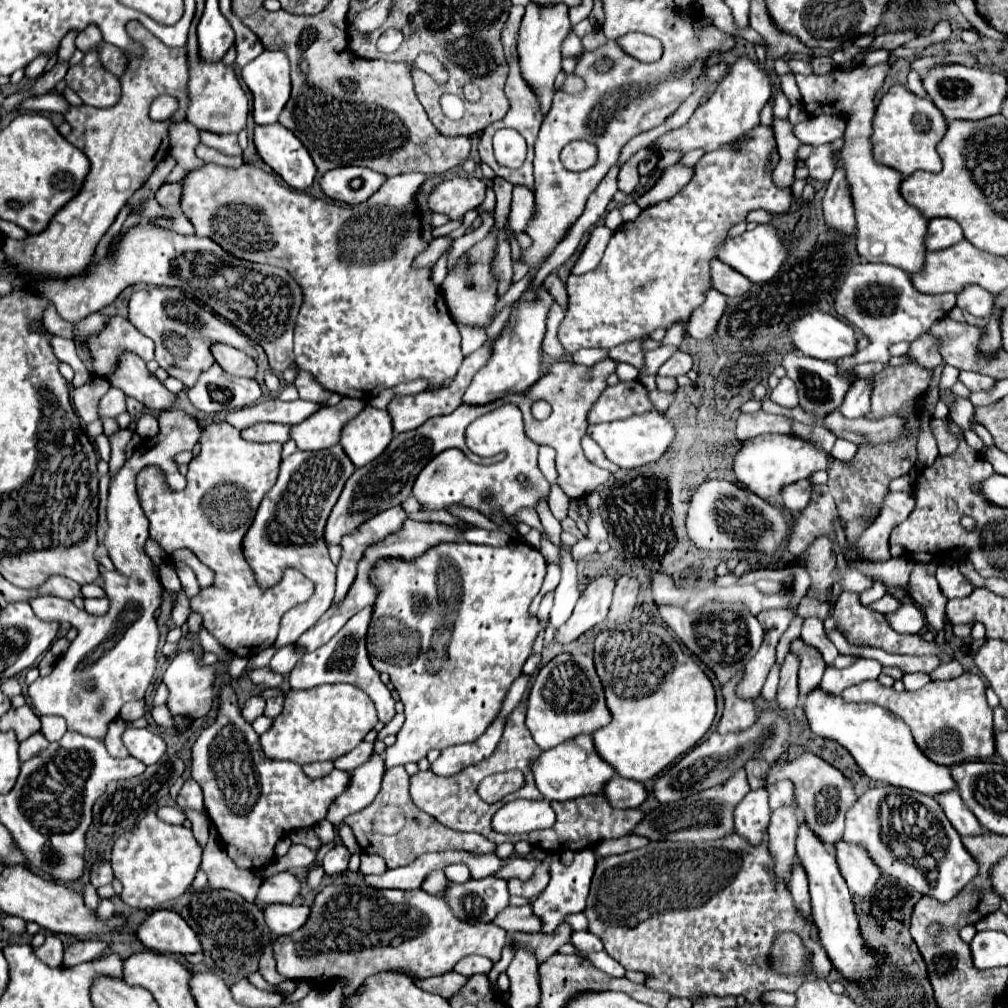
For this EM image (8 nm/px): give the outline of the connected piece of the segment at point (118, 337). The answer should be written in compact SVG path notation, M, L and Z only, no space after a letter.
M114 315L108 317L108 323L98 331L98 335L92 335L88 339L88 351L92 355L92 367L98 377L108 379L122 355L134 353L146 363L154 359L154 341L150 341L146 335L142 335L128 319Z

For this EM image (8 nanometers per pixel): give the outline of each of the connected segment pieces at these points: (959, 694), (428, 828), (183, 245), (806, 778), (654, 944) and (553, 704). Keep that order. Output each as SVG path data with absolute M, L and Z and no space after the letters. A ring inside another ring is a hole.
M966 671L960 677L950 679L950 681L930 681L926 687L922 687L920 691L914 691L914 693L910 693L910 691L898 693L898 691L894 691L890 687L884 687L878 679L876 681L864 681L864 683L858 683L854 687L844 689L842 697L846 701L852 701L852 703L874 703L874 705L880 705L880 707L892 711L894 715L898 715L902 721L908 723L918 749L930 761L934 761L938 765L950 767L950 765L958 765L958 763L968 761L968 757L972 757L972 759L988 759L988 757L994 755L992 709L986 703L986 685L976 673Z
M402 765L388 769L384 775L382 789L380 789L378 797L366 809L362 809L354 815L348 815L348 819L344 823L350 825L350 829L354 831L354 837L358 841L360 849L364 853L370 853L370 855L380 855L386 861L388 869L410 865L424 853L440 853L440 851L452 851L452 849L470 851L474 855L496 853L496 845L490 843L488 839L484 839L482 835L460 833L460 831L454 831L450 827L444 827L434 817L430 817L428 813L418 809L410 799L408 773L404 771ZM392 821L400 821L400 825L396 827L396 823L392 823Z
M150 223L132 227L122 241L118 245L112 243L110 249L114 249L114 255L106 257L96 267L92 263L86 277L36 283L36 289L56 305L56 311L62 319L78 323L86 315L110 305L124 287L134 283L178 287L204 301L218 315L236 325L244 335L262 345L270 367L276 373L282 373L294 363L292 331L302 305L302 291L284 269L236 259L208 237L184 237L172 229L160 229Z
M804 753L796 757L792 763L786 761L782 767L772 767L772 771L768 773L768 783L780 781L780 779L790 779L796 785L796 801L798 801L798 807L804 811L804 819L808 827L824 843L838 841L844 831L846 811L850 809L850 803L858 799L854 791L854 783L848 777L844 777L842 771L838 771L836 767L832 767L830 763L826 763L814 753Z
M728 835L722 839L714 839L710 843L678 843L678 841L650 841L648 847L638 849L638 851L630 851L630 853L622 853L622 855L610 855L598 861L596 871L594 871L594 883L590 887L590 899L586 901L586 911L584 915L588 917L588 931L592 931L596 937L600 937L600 941L604 943L604 951L616 959L624 969L636 969L642 971L646 975L650 975L648 979L648 987L658 989L658 991L668 991L674 997L688 997L692 999L694 995L716 995L716 997L726 997L726 995L742 995L748 1003L760 1001L760 997L766 991L772 989L780 989L780 991L788 991L788 993L796 993L796 989L802 985L802 979L788 979L788 977L780 977L774 975L768 967L768 953L772 947L772 941L776 937L778 931L798 931L798 935L804 939L806 947L814 953L814 979L826 977L828 971L832 969L832 963L824 951L824 947L820 943L812 943L808 933L808 925L804 923L804 919L800 917L800 913L794 907L792 895L788 891L788 887L784 883L780 883L774 873L772 873L772 859L766 851L766 839L760 847L752 847L748 845L742 837L738 839L738 835Z
M562 653L540 667L538 675L534 677L526 709L526 727L540 749L552 749L580 733L592 733L608 723L610 711L606 707L604 691L592 657Z

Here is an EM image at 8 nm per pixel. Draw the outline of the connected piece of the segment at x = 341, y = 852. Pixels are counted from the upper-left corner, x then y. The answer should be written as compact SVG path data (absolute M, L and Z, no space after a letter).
M338 843L336 847L332 847L326 855L324 855L324 871L328 873L328 875L338 875L338 873L342 873L342 871L346 871L348 869L348 859L350 859L350 851L342 845L342 843Z

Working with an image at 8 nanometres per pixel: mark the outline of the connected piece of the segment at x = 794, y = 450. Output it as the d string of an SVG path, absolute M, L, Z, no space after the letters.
M766 433L754 439L744 439L734 457L734 473L738 483L742 483L742 487L746 487L748 491L756 493L762 499L778 497L782 487L800 479L808 479L818 469L826 469L826 455L810 447L808 443L802 443L800 439L786 437L786 435L778 437Z

